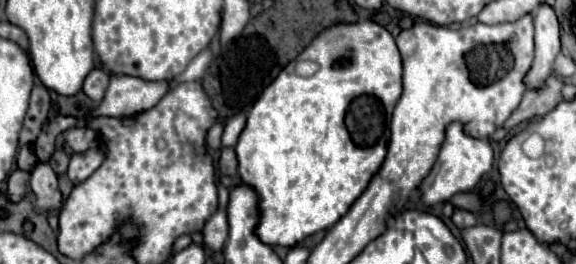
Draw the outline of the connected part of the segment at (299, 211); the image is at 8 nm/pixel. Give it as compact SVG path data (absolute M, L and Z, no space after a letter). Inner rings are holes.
M373 21L339 23L325 29L299 55L299 59L313 61L319 65L319 69L311 77L301 77L295 71L295 61L291 61L279 73L279 77L261 93L261 97L249 111L245 129L241 131L235 145L239 179L243 185L251 187L259 199L259 221L255 227L255 235L259 237L259 241L271 247L295 247L305 237L335 225L381 167L385 159L385 141L381 139L375 147L367 149L353 145L343 123L349 103L359 95L375 95L383 103L386 121L389 121L395 103L401 97L401 57L395 39L385 27ZM339 59L349 59L349 67L333 67Z

